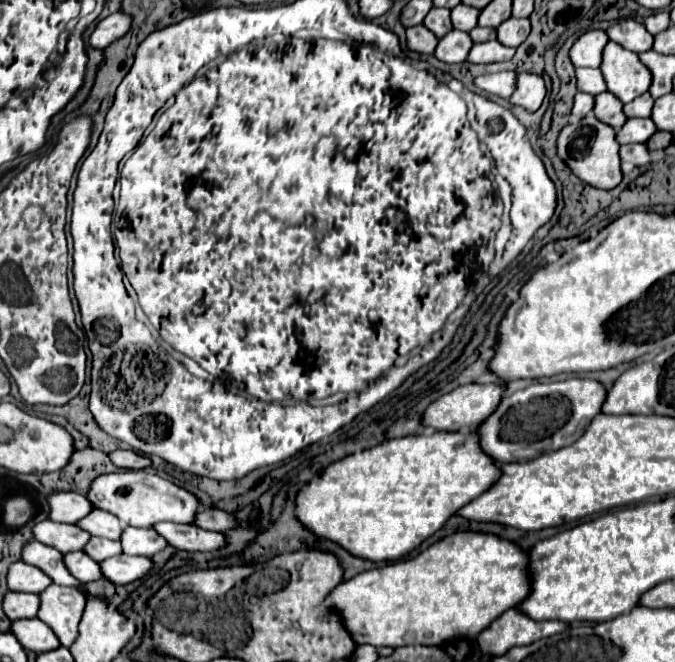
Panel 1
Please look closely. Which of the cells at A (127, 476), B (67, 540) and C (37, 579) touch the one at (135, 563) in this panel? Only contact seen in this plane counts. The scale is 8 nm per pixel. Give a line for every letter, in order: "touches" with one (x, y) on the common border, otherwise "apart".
A: apart
B: apart
C: apart

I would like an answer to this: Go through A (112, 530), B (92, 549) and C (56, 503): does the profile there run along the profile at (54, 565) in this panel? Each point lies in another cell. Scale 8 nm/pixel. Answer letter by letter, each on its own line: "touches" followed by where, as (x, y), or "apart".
A: apart
B: apart
C: apart

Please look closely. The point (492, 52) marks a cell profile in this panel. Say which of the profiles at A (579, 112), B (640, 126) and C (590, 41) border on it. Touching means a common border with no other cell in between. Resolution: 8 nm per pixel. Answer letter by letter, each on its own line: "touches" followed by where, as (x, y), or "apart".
A: apart
B: apart
C: apart

